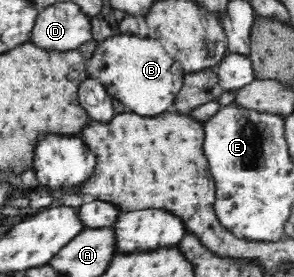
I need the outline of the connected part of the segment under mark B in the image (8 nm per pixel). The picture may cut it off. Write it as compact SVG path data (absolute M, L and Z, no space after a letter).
M117 34L97 43L85 64L86 80L97 81L112 100L119 98L127 108L143 116L167 112L175 104L186 76L180 63L172 60L159 39L129 34Z

